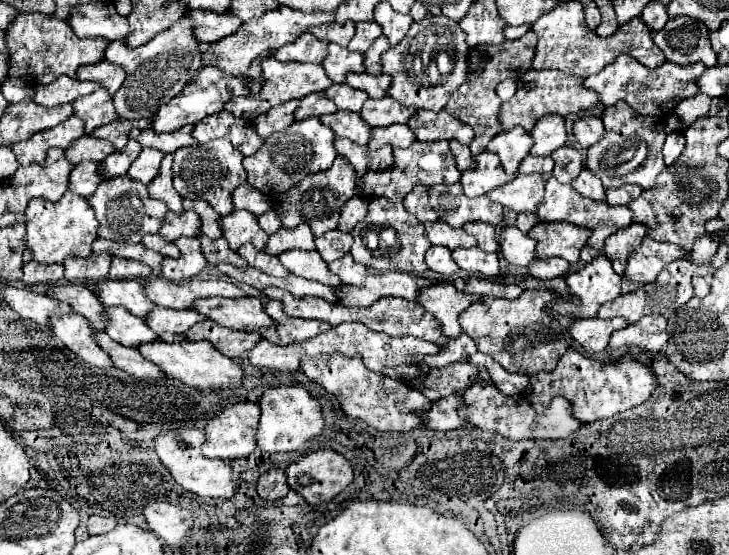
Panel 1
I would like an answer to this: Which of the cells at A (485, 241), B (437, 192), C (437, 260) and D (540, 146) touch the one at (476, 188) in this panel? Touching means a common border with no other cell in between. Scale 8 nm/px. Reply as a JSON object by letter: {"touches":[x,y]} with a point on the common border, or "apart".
{"A":"apart","B":{"touches":[466,194]},"C":"apart","D":"apart"}

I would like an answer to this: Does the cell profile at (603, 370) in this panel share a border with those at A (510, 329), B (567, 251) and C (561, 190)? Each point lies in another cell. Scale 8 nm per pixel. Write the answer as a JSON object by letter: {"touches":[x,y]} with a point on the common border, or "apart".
{"A":{"touches":[555,365]},"B":"apart","C":"apart"}

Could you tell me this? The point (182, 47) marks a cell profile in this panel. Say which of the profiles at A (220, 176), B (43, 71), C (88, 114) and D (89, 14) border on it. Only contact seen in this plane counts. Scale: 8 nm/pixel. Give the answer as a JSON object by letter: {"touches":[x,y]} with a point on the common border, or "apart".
{"A":"apart","B":{"touches":[104,49]},"C":{"touches":[114,108]},"D":{"touches":[114,40]}}

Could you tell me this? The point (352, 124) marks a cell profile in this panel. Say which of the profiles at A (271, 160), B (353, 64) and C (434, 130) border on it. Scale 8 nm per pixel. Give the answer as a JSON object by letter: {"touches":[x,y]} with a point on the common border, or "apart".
{"A":{"touches":[328,127]},"B":"apart","C":"apart"}

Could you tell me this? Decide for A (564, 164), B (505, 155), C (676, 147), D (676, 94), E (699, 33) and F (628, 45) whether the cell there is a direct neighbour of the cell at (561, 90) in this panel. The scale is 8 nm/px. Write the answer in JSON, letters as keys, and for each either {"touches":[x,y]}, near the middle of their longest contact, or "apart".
{"A":"apart","B":{"touches":[516,127]},"C":"apart","D":{"touches":[590,90]},"E":"apart","F":{"touches":[570,74]}}

